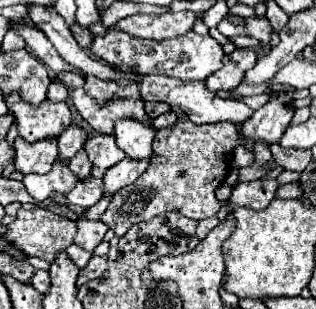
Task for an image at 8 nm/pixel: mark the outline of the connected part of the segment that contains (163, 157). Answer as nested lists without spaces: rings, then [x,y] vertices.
[[[179,118],[173,128],[157,130],[153,140],[155,154],[149,168],[133,184],[113,194],[99,220],[121,238],[133,224],[147,222],[169,210],[179,210],[183,216],[197,221],[215,216],[223,206],[217,200],[215,190],[223,184],[229,172],[233,148],[239,144],[243,144],[243,138],[239,138],[239,130],[231,122],[193,124],[187,118]]]

